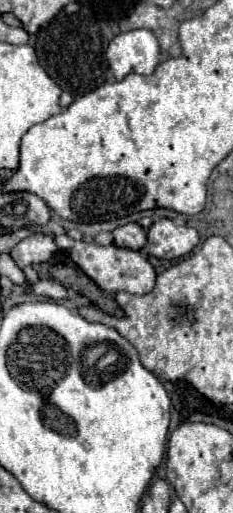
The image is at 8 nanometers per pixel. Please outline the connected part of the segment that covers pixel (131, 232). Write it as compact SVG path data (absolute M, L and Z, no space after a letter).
M127 223L123 227L117 227L113 231L115 237L115 245L117 247L125 247L125 249L143 249L147 243L147 233L139 223Z

